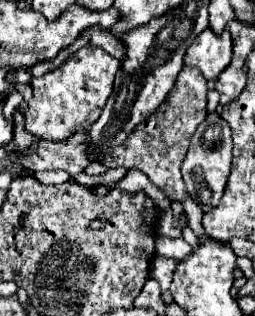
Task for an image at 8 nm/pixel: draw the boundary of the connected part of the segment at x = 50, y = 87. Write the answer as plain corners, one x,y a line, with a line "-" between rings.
82,47
76,53
72,53
60,67
54,71
48,71
42,77
32,77
32,99
28,101
26,115
26,131
32,133
38,139
48,141
62,141
68,139
68,135
90,129
90,125
100,117
100,111
112,93
114,75
120,69
120,61
112,55
108,55
100,47

